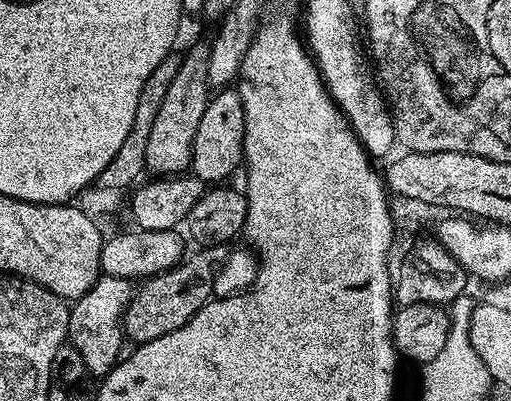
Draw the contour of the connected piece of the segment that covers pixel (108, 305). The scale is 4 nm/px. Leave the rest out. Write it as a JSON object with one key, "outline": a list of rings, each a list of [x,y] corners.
{"outline":[[[102,274],[101,278],[95,281],[95,285],[91,285],[91,289],[87,289],[87,293],[83,293],[83,297],[72,300],[69,308],[67,343],[78,351],[90,376],[104,377],[117,366],[119,349],[123,344],[121,319],[125,316],[127,305],[133,300],[134,290],[134,284],[128,279]]]}

